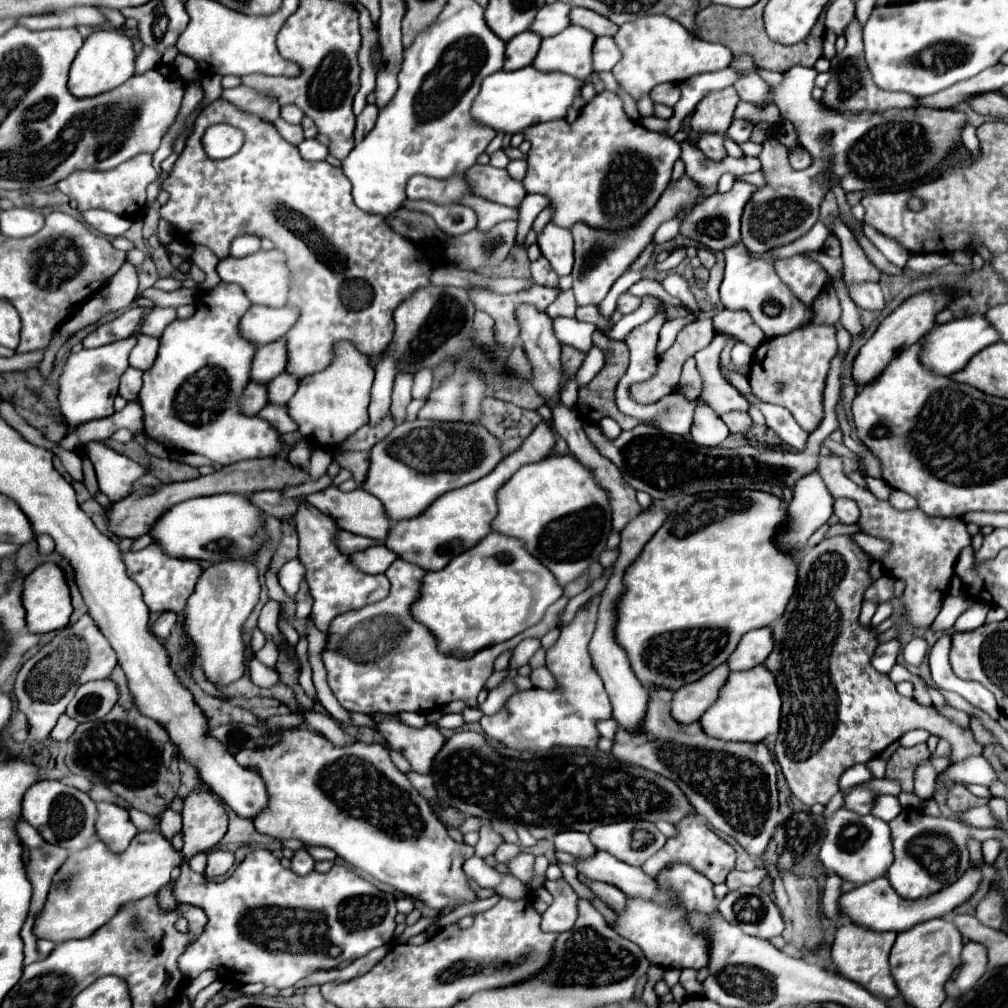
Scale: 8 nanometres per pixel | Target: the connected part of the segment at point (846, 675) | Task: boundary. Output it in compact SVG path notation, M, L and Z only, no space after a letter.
M851 535L827 537L819 545L807 549L801 555L795 595L791 597L785 615L773 627L775 649L767 657L765 667L777 677L783 699L775 757L791 793L805 805L827 805L829 799L839 791L839 777L845 769L879 757L887 745L911 729L927 729L931 735L949 739L953 745L951 757L955 761L963 761L969 755L981 755L983 749L975 741L971 729L963 729L955 721L949 721L935 707L923 707L915 699L899 695L889 675L873 669L871 657L879 645L879 633L873 627L859 625L863 593L873 583L869 565L869 555L851 539Z

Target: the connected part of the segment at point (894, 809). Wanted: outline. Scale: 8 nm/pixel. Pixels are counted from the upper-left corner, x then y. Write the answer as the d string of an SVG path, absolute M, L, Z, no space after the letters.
M879 795L879 803L875 805L875 811L871 815L877 815L877 817L883 817L885 821L891 821L897 817L899 811L901 811L901 803L897 801L897 797Z

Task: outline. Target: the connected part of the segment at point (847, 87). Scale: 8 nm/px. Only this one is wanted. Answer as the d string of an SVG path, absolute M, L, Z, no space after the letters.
M853 17L849 21L849 25L845 27L845 39L847 39L847 47L837 53L831 59L831 69L829 69L829 83L823 91L821 103L837 109L837 111L851 111L851 113L861 113L861 111L885 111L889 107L897 107L897 109L905 109L905 107L915 107L917 99L907 95L907 93L893 93L893 91L883 91L879 87L875 87L871 73L867 71L867 63L863 59L863 29L857 21L857 17Z

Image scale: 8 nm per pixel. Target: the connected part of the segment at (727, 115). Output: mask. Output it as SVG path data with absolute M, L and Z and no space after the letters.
M727 87L723 91L709 93L691 115L691 131L687 137L687 143L697 145L699 137L703 133L725 133L731 125L735 105L739 103L739 95L733 87Z

